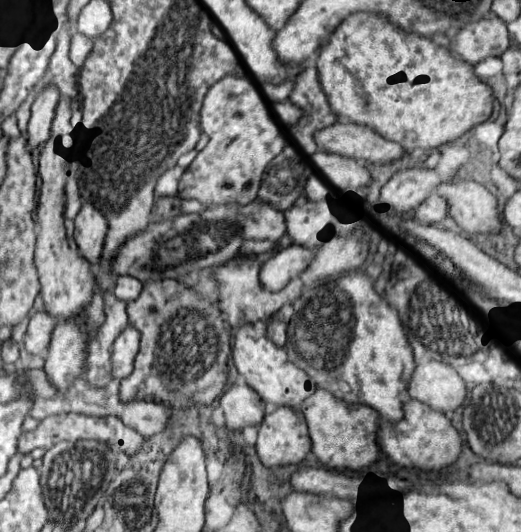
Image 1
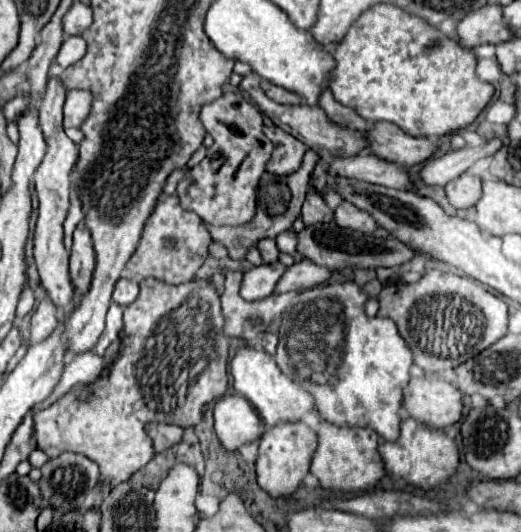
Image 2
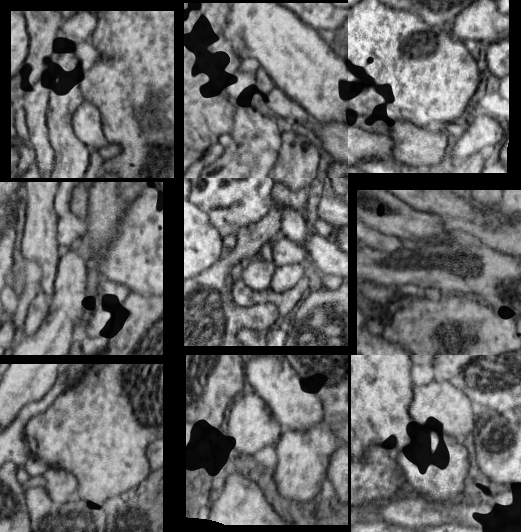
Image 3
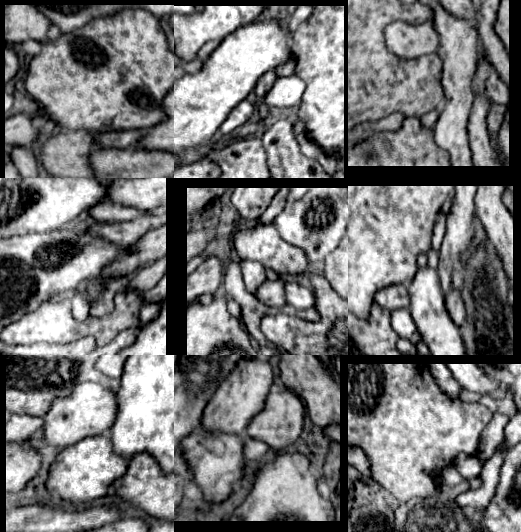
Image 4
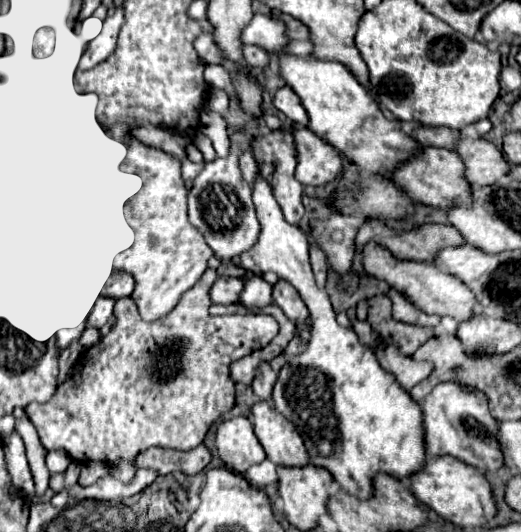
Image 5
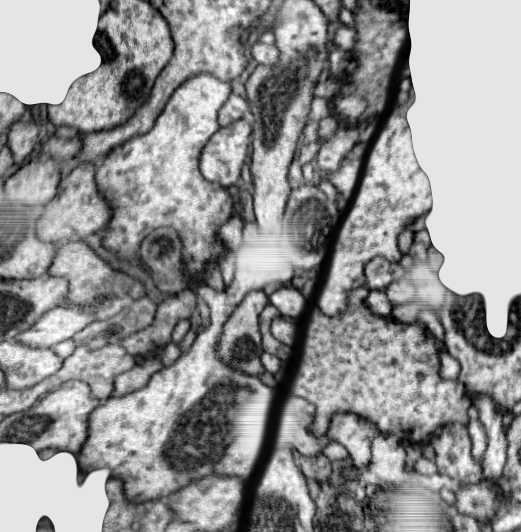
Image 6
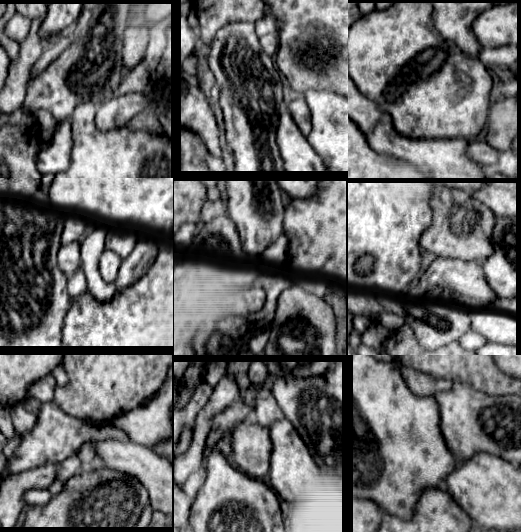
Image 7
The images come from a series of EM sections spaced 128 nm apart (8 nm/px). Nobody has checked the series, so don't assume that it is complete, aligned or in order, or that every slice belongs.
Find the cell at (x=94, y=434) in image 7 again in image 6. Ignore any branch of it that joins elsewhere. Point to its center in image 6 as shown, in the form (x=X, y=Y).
(x=451, y=448)

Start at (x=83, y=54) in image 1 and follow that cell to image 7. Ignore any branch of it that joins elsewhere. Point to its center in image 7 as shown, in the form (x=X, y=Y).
(x=125, y=183)

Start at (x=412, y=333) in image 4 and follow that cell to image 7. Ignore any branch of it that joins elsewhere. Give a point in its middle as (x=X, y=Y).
(x=110, y=263)

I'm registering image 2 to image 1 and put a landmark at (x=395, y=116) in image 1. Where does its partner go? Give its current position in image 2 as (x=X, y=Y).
(x=398, y=109)

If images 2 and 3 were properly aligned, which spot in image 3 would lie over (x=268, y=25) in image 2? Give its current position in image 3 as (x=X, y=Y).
(x=277, y=28)

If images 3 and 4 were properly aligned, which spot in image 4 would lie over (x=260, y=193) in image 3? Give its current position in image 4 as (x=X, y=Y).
(x=285, y=206)

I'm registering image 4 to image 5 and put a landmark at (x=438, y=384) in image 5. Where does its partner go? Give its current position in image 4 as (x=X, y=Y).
(x=90, y=382)

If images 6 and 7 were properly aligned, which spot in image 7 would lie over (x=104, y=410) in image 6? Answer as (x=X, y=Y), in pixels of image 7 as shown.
(x=427, y=398)

